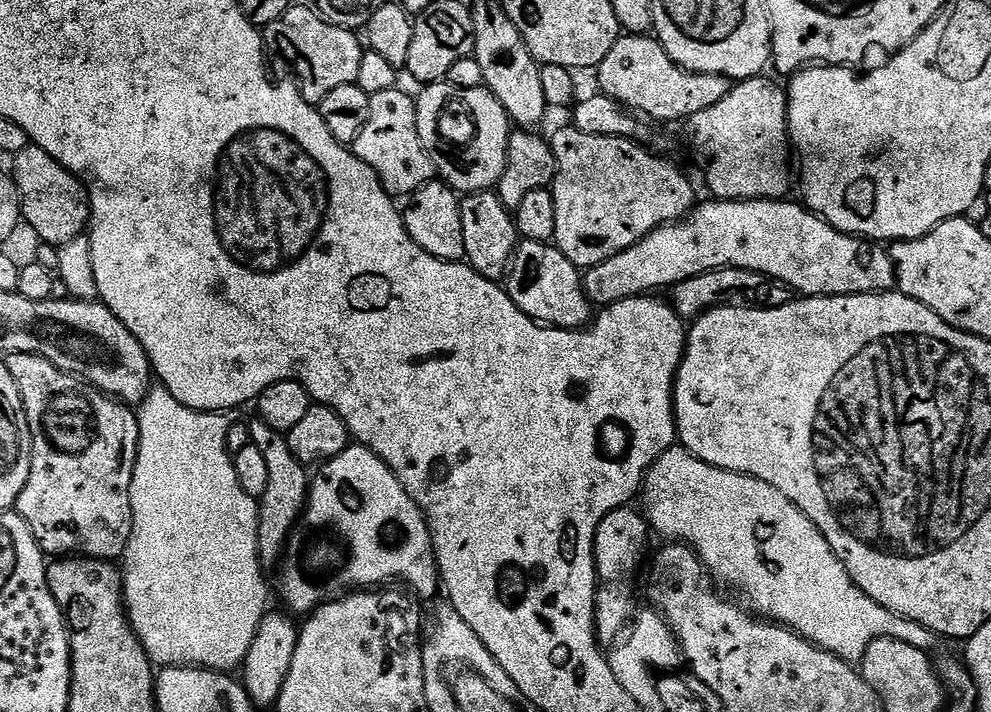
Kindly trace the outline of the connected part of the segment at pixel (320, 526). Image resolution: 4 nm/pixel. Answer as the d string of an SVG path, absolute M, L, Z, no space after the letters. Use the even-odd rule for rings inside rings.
M350 446L345 452L335 456L333 460L327 461L317 472L320 473L317 476L315 473L310 484L308 507L299 525L293 528L292 535L288 538L288 545L284 547L283 557L278 565L280 596L284 599L285 606L283 605L283 607L289 613L311 614L327 604L328 601L339 600L341 596L351 593L353 590L368 590L373 586L383 585L385 582L403 582L420 598L434 595L436 588L438 592L440 573L436 571L436 551L432 548L432 532L428 529L428 520L424 517L424 511L414 502L414 498L410 498L410 494L406 494L402 482L398 482L398 478L390 470L390 466L386 466L386 462L382 462L382 458L378 458L378 454L374 454L363 446Z

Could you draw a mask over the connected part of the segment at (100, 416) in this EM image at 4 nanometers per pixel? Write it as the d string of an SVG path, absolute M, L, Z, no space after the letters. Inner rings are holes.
M10 352L6 359L24 403L28 437L32 439L30 478L18 494L15 512L28 523L38 546L49 557L79 554L93 560L119 561L132 533L130 486L140 440L137 413L71 372L55 368L46 358Z

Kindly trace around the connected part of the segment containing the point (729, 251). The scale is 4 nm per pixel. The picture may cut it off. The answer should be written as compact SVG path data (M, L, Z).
M708 198L705 204L704 201L697 203L696 207L683 220L678 220L675 224L663 224L660 228L654 229L650 235L642 237L634 246L614 254L614 258L610 258L598 266L587 269L583 273L584 293L592 301L593 305L607 306L622 302L631 296L655 293L657 291L655 288L671 289L678 282L682 282L686 278L697 276L710 270L718 270L719 268L741 268L751 272L761 272L763 276L768 276L772 280L777 280L786 286L790 286L793 293L799 294L804 298L809 296L861 296L871 292L890 292L896 288L896 267L892 265L892 257L887 247L858 236L851 236L849 232L840 232L833 224L829 224L827 220L817 216L815 212L809 210L803 203L797 202L797 204L791 204L790 201L791 199L788 198L778 200L717 200L715 198Z

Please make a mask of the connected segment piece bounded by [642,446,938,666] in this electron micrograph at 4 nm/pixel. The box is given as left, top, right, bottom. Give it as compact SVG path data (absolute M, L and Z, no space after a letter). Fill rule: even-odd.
M673 446L667 448L666 451L653 462L650 470L645 474L642 485L642 500L643 496L646 503L652 504L652 509L646 512L646 519L651 531L655 533L655 535L657 532L660 536L668 536L664 538L675 538L679 543L686 544L689 548L695 548L696 553L700 556L700 561L704 563L705 569L707 569L717 581L720 579L724 584L733 584L734 587L741 588L746 595L752 596L753 605L751 604L751 607L755 609L761 617L778 624L783 624L784 627L792 629L793 632L797 632L799 636L805 636L811 644L816 644L818 647L834 653L838 658L846 661L847 664L853 666L859 665L861 661L863 661L868 647L872 645L874 641L881 640L884 636L893 636L895 640L901 640L910 646L925 650L932 650L932 647L938 643L938 637L935 632L932 632L918 622L907 620L904 616L898 616L896 613L886 610L886 606L874 602L874 598L866 595L850 578L846 566L842 566L842 562L834 554L830 542L826 542L826 538L818 530L818 526L814 526L814 522L810 522L810 518L806 518L806 514L802 510L798 510L798 506L794 506L794 502L790 502L786 498L786 494L774 490L774 486L770 486L758 478L743 476L730 470L722 470L718 466L710 466L706 462L702 462L702 458L690 454L690 450L686 450L683 446Z

